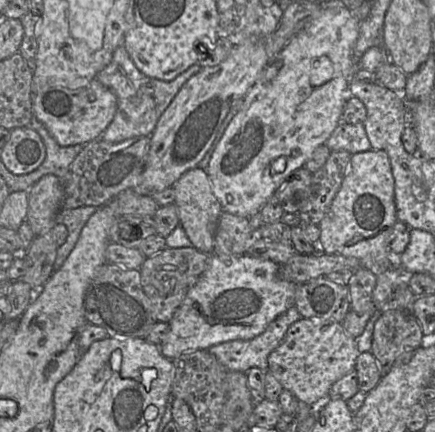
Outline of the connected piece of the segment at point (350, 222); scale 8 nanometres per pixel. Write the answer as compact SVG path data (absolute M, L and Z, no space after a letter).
M369 150L351 155L349 168L340 189L318 224L319 249L326 254L354 257L373 271L397 264L387 249L386 239L397 222L394 178L388 155L383 150Z

